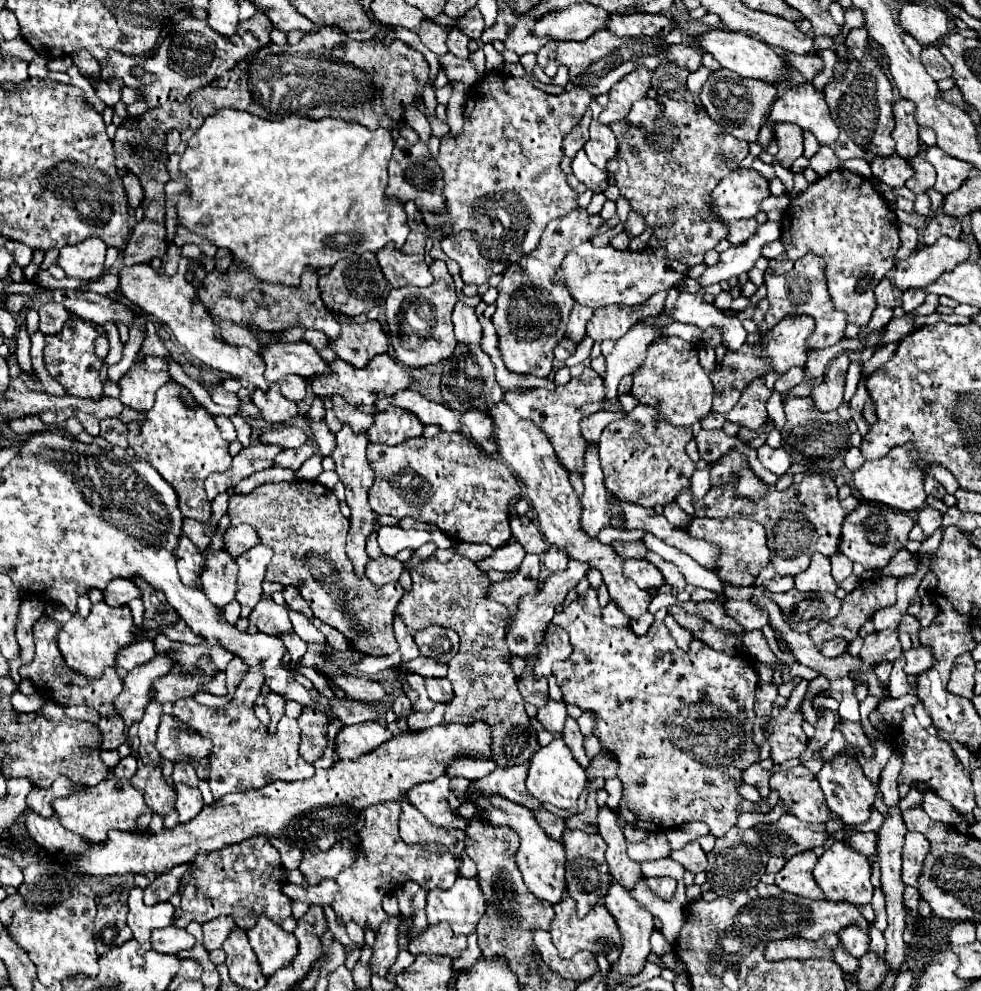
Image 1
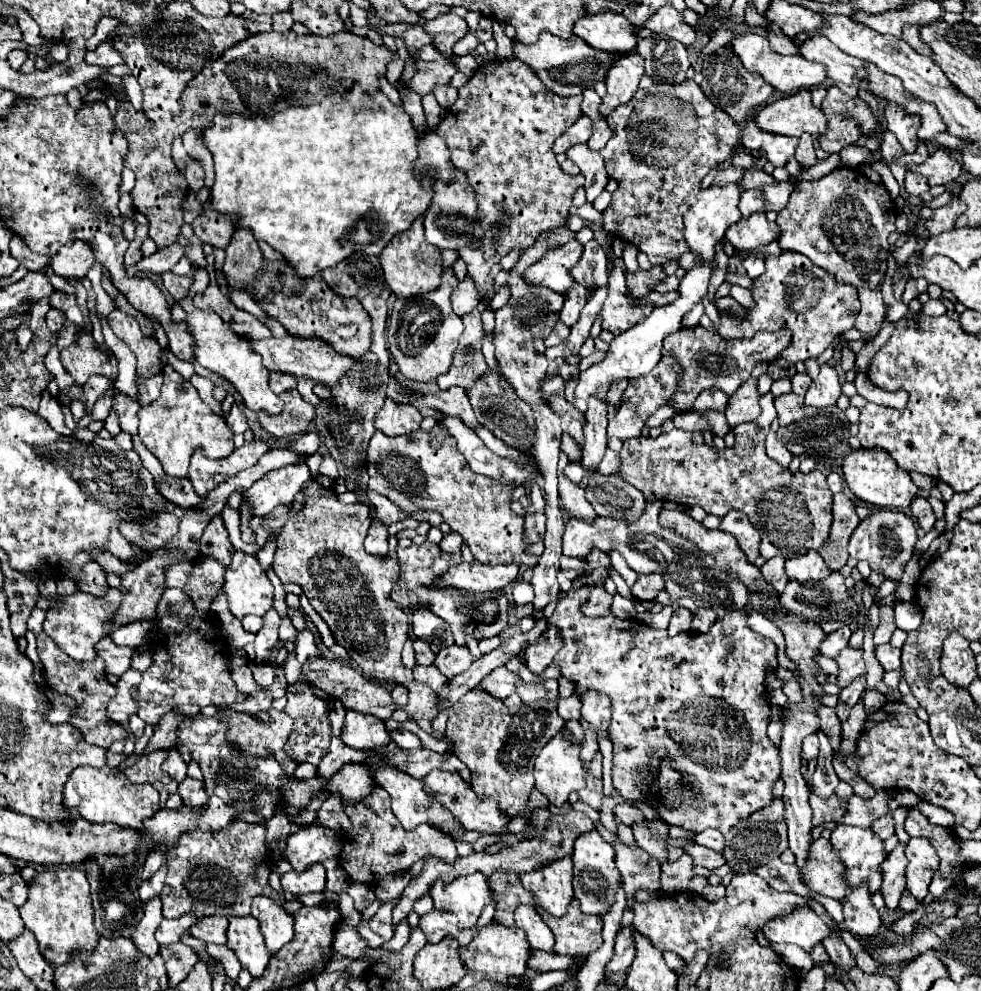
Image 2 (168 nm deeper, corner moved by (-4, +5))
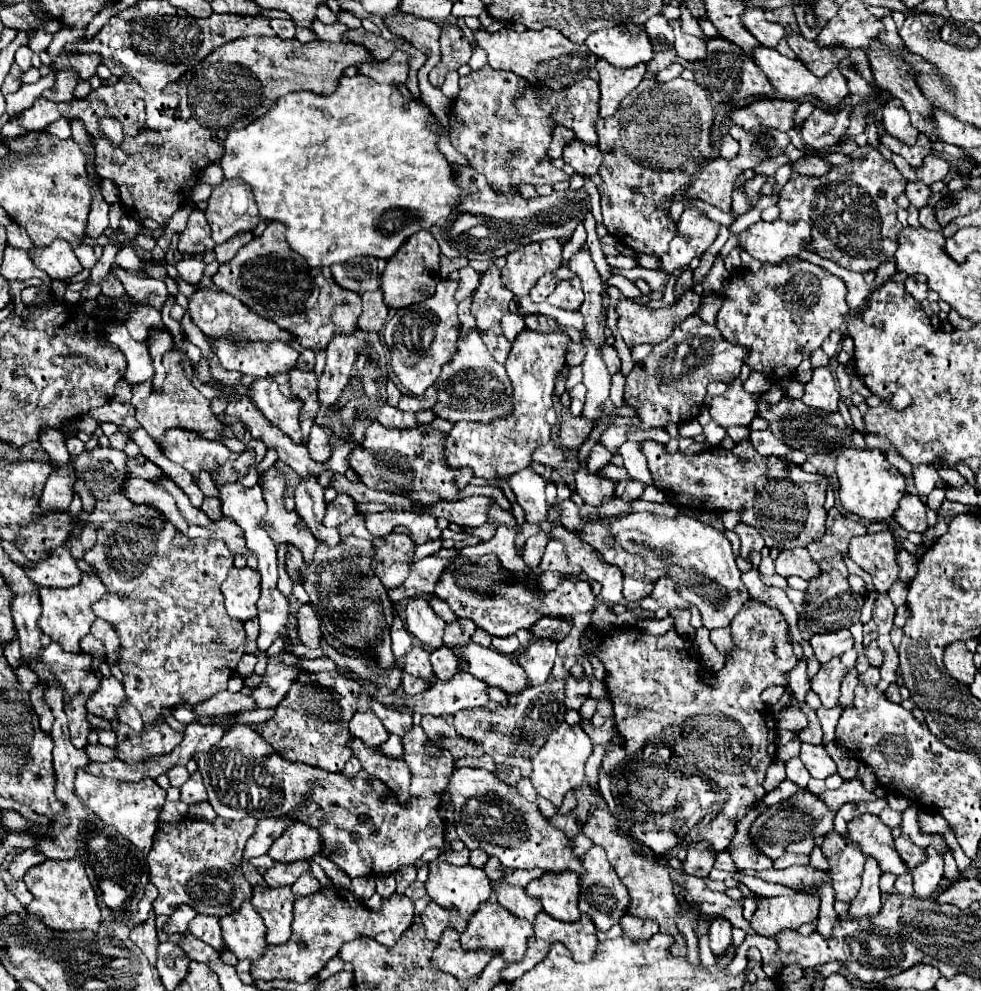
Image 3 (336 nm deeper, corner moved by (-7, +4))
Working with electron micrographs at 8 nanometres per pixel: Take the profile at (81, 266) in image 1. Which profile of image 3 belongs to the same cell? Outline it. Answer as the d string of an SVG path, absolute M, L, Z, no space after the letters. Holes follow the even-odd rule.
M55 239L55 243L51 243L51 247L45 249L35 247L33 253L29 253L29 257L51 279L69 279L83 271L83 265L73 253L73 247L65 239Z

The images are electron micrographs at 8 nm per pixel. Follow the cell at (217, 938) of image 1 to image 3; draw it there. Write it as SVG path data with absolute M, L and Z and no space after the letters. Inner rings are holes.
M197 915L191 923L189 923L189 933L195 935L197 939L205 941L207 945L211 945L213 949L221 949L223 943L223 935L221 935L221 925L219 925L219 917L211 917L211 915Z

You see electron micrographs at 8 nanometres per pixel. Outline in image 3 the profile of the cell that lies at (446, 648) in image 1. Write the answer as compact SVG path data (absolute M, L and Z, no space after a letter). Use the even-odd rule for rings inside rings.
M421 597L409 599L405 607L405 625L411 635L415 635L421 645L429 651L443 645L445 621L431 609L429 601Z

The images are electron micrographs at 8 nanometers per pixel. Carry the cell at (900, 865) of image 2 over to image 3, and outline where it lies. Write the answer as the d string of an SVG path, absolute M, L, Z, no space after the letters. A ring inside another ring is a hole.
M903 835L895 839L895 849L897 849L899 857L905 861L905 865L907 865L909 871L913 871L913 869L915 869L919 863L923 863L923 859L925 859L925 851L923 851L921 847L913 845L911 839L907 839L907 837L903 837Z

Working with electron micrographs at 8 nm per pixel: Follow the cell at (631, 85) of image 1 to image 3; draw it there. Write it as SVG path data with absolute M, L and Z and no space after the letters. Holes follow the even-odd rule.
M605 59L597 61L597 71L601 75L599 87L601 87L601 101L599 101L599 115L609 117L617 111L621 99L629 95L643 79L645 75L645 63L639 63L631 69L619 69L607 63Z

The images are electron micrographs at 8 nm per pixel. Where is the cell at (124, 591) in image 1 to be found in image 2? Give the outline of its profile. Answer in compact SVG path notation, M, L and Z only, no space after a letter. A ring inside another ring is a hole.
M88 562L82 568L82 578L78 578L76 588L94 596L104 596L108 590L106 584L106 572L96 564L96 562Z

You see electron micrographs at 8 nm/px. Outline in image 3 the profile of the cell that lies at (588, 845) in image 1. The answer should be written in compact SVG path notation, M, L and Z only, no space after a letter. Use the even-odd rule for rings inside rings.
M593 845L585 857L581 859L581 865L585 869L585 875L581 875L581 895L579 895L579 909L587 913L599 931L607 931L611 925L619 923L619 919L625 915L629 891L621 883L621 879L615 875L611 863L607 861L607 855L603 847Z

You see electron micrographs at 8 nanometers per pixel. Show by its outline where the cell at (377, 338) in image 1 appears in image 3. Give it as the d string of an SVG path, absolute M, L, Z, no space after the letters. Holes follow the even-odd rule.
M269 223L261 237L249 243L249 261L243 259L243 269L219 269L213 275L213 283L225 291L243 299L251 311L271 319L285 331L295 335L295 347L299 353L311 349L313 353L325 351L329 341L339 335L351 335L359 327L361 297L347 289L341 289L333 279L329 267L311 269L301 255L295 255L285 241L285 227Z

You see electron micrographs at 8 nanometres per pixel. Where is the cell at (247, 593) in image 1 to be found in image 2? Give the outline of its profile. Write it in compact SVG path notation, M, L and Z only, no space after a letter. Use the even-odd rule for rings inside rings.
M236 552L232 556L232 564L226 568L226 582L224 582L224 594L228 600L228 608L236 618L244 618L246 614L256 614L256 616L264 616L274 602L274 588L272 582L268 580L268 576L262 572L256 556L244 554L244 552Z

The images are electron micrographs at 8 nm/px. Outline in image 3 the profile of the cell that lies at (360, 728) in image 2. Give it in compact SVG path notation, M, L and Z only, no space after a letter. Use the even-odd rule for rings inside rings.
M367 701L361 703L361 707L355 711L353 719L349 721L349 733L351 737L361 739L367 747L377 747L387 741L389 733L381 725L379 717L369 709Z

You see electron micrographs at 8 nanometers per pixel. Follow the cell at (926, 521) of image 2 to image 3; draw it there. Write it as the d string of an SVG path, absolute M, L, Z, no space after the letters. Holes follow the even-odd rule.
M907 493L901 503L899 511L895 511L895 521L907 531L923 533L927 529L927 505L921 501L919 495Z

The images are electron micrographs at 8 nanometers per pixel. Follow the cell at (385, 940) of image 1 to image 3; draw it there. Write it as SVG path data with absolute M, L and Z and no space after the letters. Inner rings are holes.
M489 857L489 861L483 865L483 871L487 873L487 877L489 877L491 881L495 881L495 879L503 879L503 877L507 877L507 875L513 873L511 869L503 867L503 865L499 863L499 859L495 859L495 857Z

